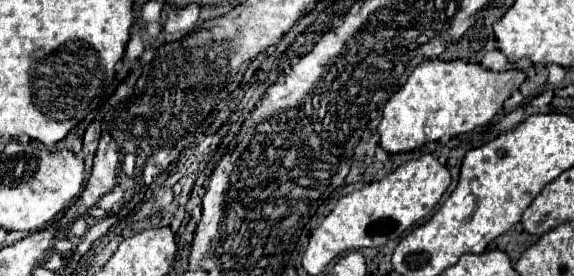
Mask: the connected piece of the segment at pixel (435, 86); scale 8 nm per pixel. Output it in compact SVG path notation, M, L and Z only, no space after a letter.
M427 59L415 67L407 83L385 103L383 119L377 127L379 145L387 153L405 153L443 135L469 133L479 125L487 125L523 81L523 71L495 73L477 63Z

